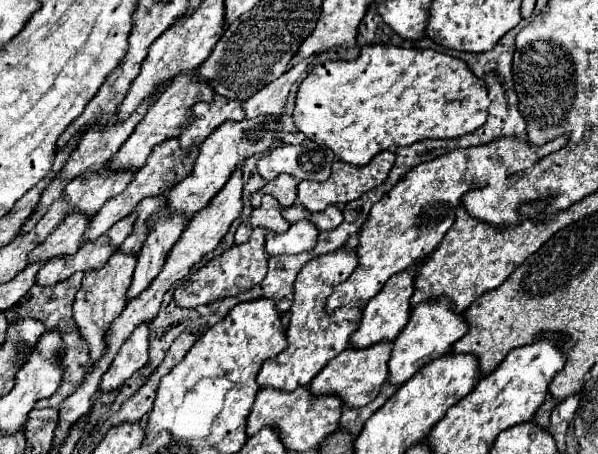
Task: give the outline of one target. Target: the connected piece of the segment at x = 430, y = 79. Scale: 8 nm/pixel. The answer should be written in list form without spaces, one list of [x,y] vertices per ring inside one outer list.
[[[364,46],[360,50],[360,56],[356,60],[326,60],[318,66],[312,68],[312,72],[306,76],[306,80],[300,84],[298,88],[298,96],[296,96],[296,108],[294,108],[294,124],[298,126],[300,132],[306,134],[306,138],[310,138],[316,144],[324,144],[328,148],[332,148],[332,152],[336,154],[338,160],[348,162],[352,166],[366,166],[378,152],[388,150],[390,146],[410,146],[414,142],[426,140],[426,138],[458,138],[464,134],[474,132],[476,128],[480,128],[486,118],[488,118],[488,106],[490,106],[490,98],[486,92],[486,82],[482,78],[476,78],[468,64],[460,58],[436,52],[436,50],[420,50],[420,48],[394,48],[394,46]]]

